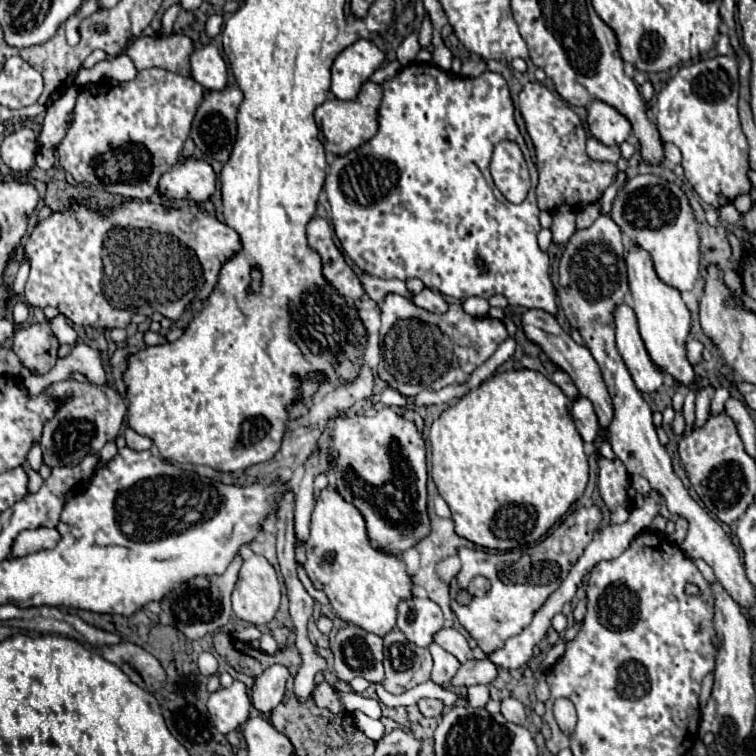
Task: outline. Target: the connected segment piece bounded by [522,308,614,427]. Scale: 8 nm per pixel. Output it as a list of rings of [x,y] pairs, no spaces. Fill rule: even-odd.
[[[528,309],[528,311],[522,315],[522,327],[524,327],[526,337],[528,337],[532,343],[536,343],[560,369],[564,369],[564,371],[572,377],[572,381],[574,381],[574,385],[578,387],[580,395],[584,395],[584,397],[588,397],[588,399],[592,401],[600,425],[602,425],[602,427],[608,427],[610,421],[612,421],[612,415],[614,415],[614,411],[612,411],[612,401],[610,401],[610,395],[608,395],[608,391],[606,391],[606,385],[604,385],[600,367],[598,367],[598,363],[594,361],[592,353],[590,353],[584,345],[574,343],[574,339],[572,339],[568,333],[562,331],[562,327],[558,325],[556,317],[550,315],[550,313],[546,313],[546,311],[542,311],[542,309]]]

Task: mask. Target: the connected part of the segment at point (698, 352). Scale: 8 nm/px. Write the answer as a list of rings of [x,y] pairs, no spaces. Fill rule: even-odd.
[[[694,339],[686,343],[687,357],[694,365],[698,365],[698,363],[702,361],[703,346],[704,345],[700,341]]]

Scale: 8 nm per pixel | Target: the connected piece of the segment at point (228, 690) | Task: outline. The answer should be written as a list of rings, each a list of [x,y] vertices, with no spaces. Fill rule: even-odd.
[[[234,681],[230,687],[220,687],[208,699],[208,711],[220,733],[230,733],[248,721],[252,701],[246,685]]]

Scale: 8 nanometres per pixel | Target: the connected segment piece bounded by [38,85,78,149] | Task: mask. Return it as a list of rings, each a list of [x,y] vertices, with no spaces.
[[[70,87],[58,101],[50,105],[46,111],[42,131],[40,131],[40,145],[46,149],[56,149],[62,137],[66,135],[66,129],[70,129],[70,121],[74,119],[74,101],[78,97],[78,87]]]

